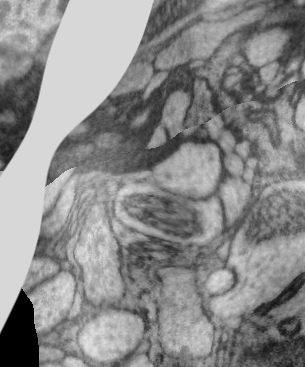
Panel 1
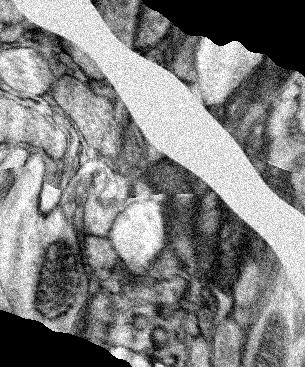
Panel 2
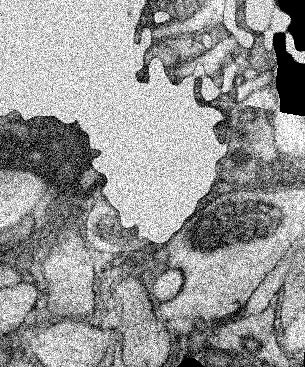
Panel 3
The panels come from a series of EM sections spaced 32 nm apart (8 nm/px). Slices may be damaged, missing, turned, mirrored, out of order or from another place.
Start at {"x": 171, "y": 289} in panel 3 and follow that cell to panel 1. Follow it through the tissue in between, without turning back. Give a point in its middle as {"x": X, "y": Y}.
{"x": 220, "y": 281}

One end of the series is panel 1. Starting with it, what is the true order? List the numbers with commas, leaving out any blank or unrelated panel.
1, 2, 3

